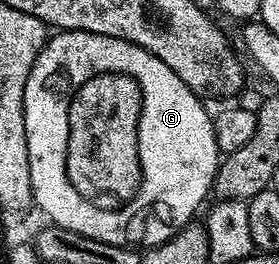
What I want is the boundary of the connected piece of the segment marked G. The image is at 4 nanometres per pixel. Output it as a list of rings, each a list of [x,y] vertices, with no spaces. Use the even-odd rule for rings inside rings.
[[[59,31],[59,32],[56,32],[56,33],[55,33],[55,34],[54,34],[54,36],[52,36],[52,37],[51,37],[51,38],[50,38],[50,40],[48,40],[48,42],[47,42],[47,44],[46,44],[46,45],[44,45],[44,47],[43,47],[43,50],[41,50],[41,51],[40,51],[40,53],[39,53],[39,54],[38,54],[38,55],[37,55],[37,59],[36,59],[36,60],[35,60],[35,62],[34,62],[34,63],[33,63],[33,67],[32,67],[32,68],[31,68],[31,70],[30,70],[30,71],[29,71],[29,79],[28,79],[28,80],[27,80],[27,82],[26,82],[26,83],[25,83],[25,99],[24,99],[24,100],[23,100],[23,118],[24,118],[24,119],[25,119],[25,139],[26,139],[26,140],[27,140],[27,150],[28,150],[28,151],[29,151],[29,179],[30,179],[30,180],[31,180],[31,196],[32,196],[32,198],[33,198],[33,205],[34,205],[34,208],[36,208],[36,207],[37,207],[37,208],[39,208],[39,209],[40,209],[40,211],[41,211],[41,212],[43,212],[43,213],[44,213],[44,215],[45,215],[45,216],[47,216],[47,217],[48,217],[48,219],[49,219],[49,220],[51,220],[51,221],[48,221],[48,222],[51,222],[51,223],[54,223],[54,224],[55,224],[55,225],[56,225],[56,226],[58,226],[58,228],[60,228],[60,229],[68,229],[68,230],[69,230],[69,231],[77,231],[77,235],[85,235],[85,236],[86,236],[86,237],[88,237],[88,238],[89,238],[89,239],[97,239],[97,240],[98,240],[98,241],[100,241],[100,242],[101,242],[101,243],[113,243],[113,244],[114,244],[114,245],[125,245],[125,246],[128,246],[128,247],[140,247],[140,246],[139,246],[139,245],[143,245],[143,246],[142,246],[142,247],[152,247],[152,246],[157,246],[157,245],[161,245],[161,244],[164,244],[164,243],[165,243],[165,242],[166,242],[166,241],[168,241],[168,240],[170,240],[170,238],[171,238],[171,237],[172,237],[172,236],[174,236],[174,234],[175,234],[175,233],[177,233],[177,232],[180,232],[180,231],[181,231],[181,230],[182,230],[182,229],[183,229],[183,228],[185,228],[185,227],[186,227],[186,226],[187,226],[187,225],[189,225],[189,224],[192,224],[192,221],[193,221],[193,218],[194,218],[194,217],[191,217],[191,216],[193,216],[193,215],[194,215],[194,213],[195,213],[195,208],[197,208],[197,207],[198,207],[198,205],[199,205],[199,204],[201,204],[201,203],[202,203],[202,201],[203,201],[203,200],[205,200],[205,199],[206,199],[206,197],[209,197],[209,194],[210,194],[210,193],[211,193],[211,184],[213,184],[213,182],[214,182],[214,181],[215,181],[215,173],[216,173],[216,171],[217,171],[217,170],[218,170],[218,169],[219,169],[219,162],[220,162],[220,160],[221,160],[221,154],[220,154],[220,152],[219,152],[219,148],[218,148],[218,147],[217,147],[217,139],[216,139],[216,138],[215,138],[215,122],[214,122],[214,120],[213,120],[213,117],[212,117],[212,114],[211,114],[211,113],[210,113],[210,112],[209,112],[209,113],[208,113],[208,114],[207,114],[207,109],[206,109],[206,107],[205,107],[205,106],[203,106],[203,105],[202,105],[202,103],[203,103],[203,104],[204,104],[204,102],[203,102],[203,101],[202,101],[202,100],[201,100],[201,97],[200,97],[200,94],[197,94],[197,93],[194,93],[194,92],[193,92],[193,90],[192,90],[192,89],[190,89],[190,88],[189,88],[189,87],[185,87],[185,83],[181,83],[181,79],[177,79],[177,75],[173,75],[173,71],[169,71],[169,67],[165,67],[165,63],[161,63],[161,59],[157,59],[157,55],[153,55],[153,54],[152,54],[152,53],[150,53],[150,52],[149,52],[149,51],[145,51],[145,50],[144,50],[144,49],[142,49],[142,47],[141,47],[141,46],[139,46],[139,45],[134,45],[134,43],[133,43],[133,42],[131,42],[131,41],[126,41],[126,40],[125,40],[125,39],[121,39],[121,38],[120,38],[120,37],[106,37],[106,36],[105,36],[105,35],[97,35],[97,34],[96,34],[96,33],[76,33],[76,32],[74,32],[74,31]]]

